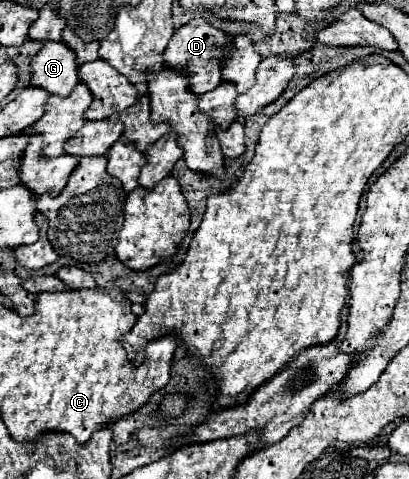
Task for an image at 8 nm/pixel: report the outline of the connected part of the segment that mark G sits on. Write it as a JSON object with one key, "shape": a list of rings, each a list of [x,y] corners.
{"shape":[[[49,41],[31,59],[31,87],[67,97],[77,85],[77,69],[75,53],[61,41]]]}

